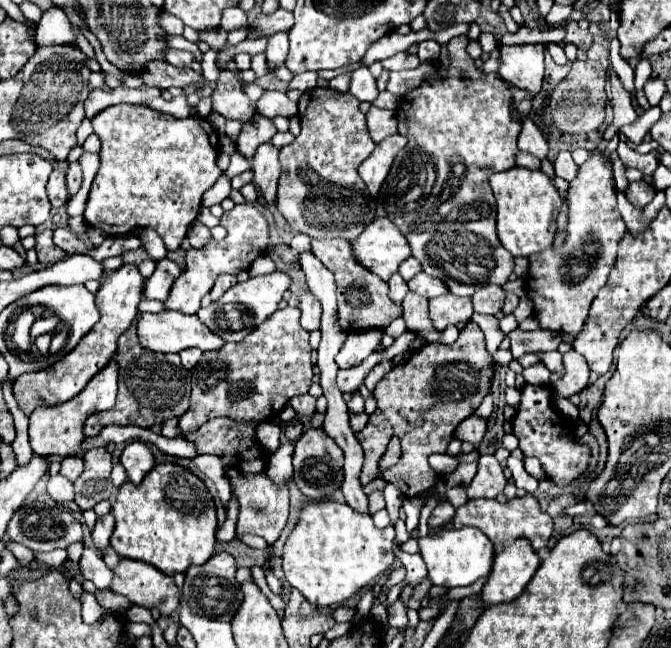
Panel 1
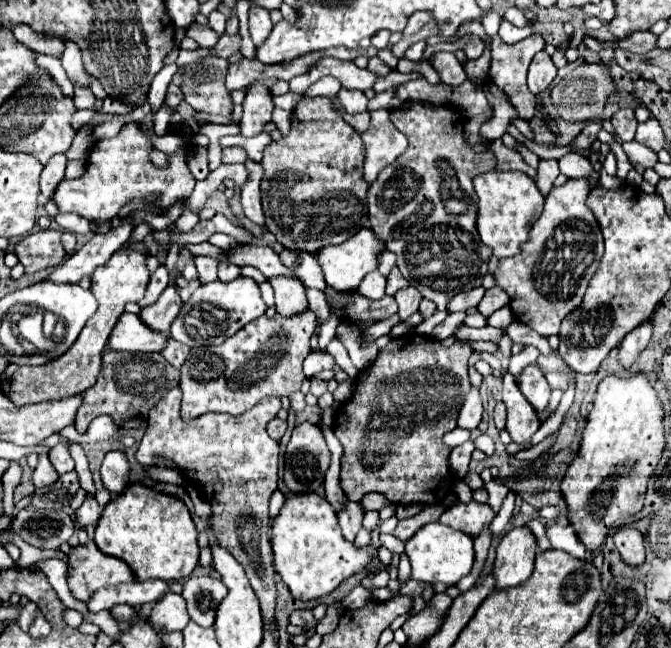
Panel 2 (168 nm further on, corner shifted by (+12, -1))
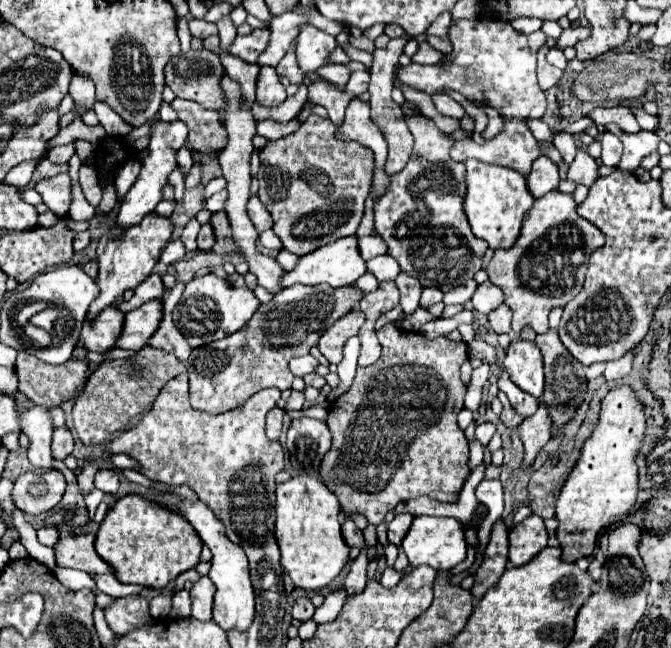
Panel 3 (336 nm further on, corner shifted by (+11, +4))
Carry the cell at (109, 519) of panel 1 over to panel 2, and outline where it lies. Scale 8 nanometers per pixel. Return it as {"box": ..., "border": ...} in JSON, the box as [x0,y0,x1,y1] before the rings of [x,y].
{"box":[76,495,102,529],"border":[[[88,495],[86,501],[82,503],[82,507],[76,511],[76,523],[78,523],[78,527],[80,529],[90,529],[92,523],[98,523],[100,511],[102,509],[100,509],[98,501],[92,495]]]}

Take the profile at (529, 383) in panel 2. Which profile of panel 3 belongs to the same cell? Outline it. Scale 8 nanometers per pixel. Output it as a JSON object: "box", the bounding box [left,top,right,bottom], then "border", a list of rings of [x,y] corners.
{"box":[503,340,543,398],"border":[[[513,340],[509,348],[505,350],[503,366],[509,372],[511,380],[525,392],[529,392],[535,398],[541,398],[543,394],[543,364],[541,364],[541,352],[537,344],[527,340]]]}

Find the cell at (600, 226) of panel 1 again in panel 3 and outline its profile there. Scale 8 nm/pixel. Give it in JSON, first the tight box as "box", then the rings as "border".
{"box":[487,190,605,334],"border":[[[557,190],[537,198],[533,204],[533,210],[529,210],[525,214],[525,224],[521,226],[521,234],[519,234],[517,242],[513,244],[513,248],[495,250],[495,254],[487,266],[489,280],[503,290],[503,296],[505,296],[503,304],[507,304],[513,312],[513,326],[511,328],[515,332],[521,332],[521,328],[525,324],[533,326],[537,334],[547,332],[549,330],[547,314],[555,306],[565,306],[569,300],[573,300],[577,296],[577,292],[583,288],[585,272],[589,266],[589,254],[605,244],[605,234],[597,226],[593,226],[591,222],[581,218],[575,212],[575,208],[577,208],[577,204],[575,204],[573,196],[557,192]]]}

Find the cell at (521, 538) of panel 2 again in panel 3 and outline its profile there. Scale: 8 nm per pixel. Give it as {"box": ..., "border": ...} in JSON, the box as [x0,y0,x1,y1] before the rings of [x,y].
{"box":[509,514,549,566],"border":[[[531,514],[509,532],[509,562],[513,566],[527,564],[539,550],[547,546],[549,534],[543,518]]]}

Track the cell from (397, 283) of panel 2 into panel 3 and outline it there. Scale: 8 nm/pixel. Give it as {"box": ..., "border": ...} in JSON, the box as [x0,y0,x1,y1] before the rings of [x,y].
{"box":[365,254,401,280],"border":[[[387,254],[375,256],[373,260],[367,260],[365,264],[367,264],[367,272],[371,272],[377,280],[395,280],[397,274],[401,272],[399,264]]]}

